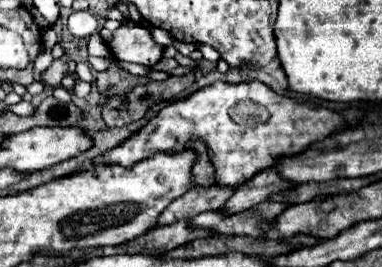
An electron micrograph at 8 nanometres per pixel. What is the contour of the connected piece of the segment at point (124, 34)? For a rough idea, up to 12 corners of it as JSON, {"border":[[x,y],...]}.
{"border":[[101,29],[117,61],[153,67],[163,57],[149,29]]}

